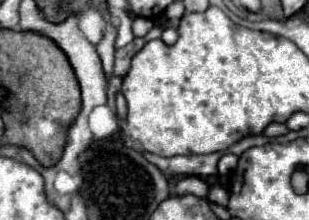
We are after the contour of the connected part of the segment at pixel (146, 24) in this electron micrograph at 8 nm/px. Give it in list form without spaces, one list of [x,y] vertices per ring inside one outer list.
[[[135,18],[133,20],[133,34],[135,36],[145,36],[153,28],[153,20],[149,18]]]

